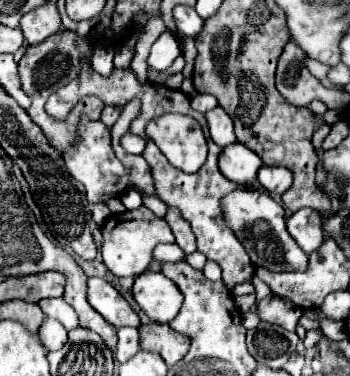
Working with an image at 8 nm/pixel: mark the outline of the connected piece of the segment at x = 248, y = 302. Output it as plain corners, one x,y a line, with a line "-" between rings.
248,294
234,298
235,305
241,313
249,312
256,304
256,295

